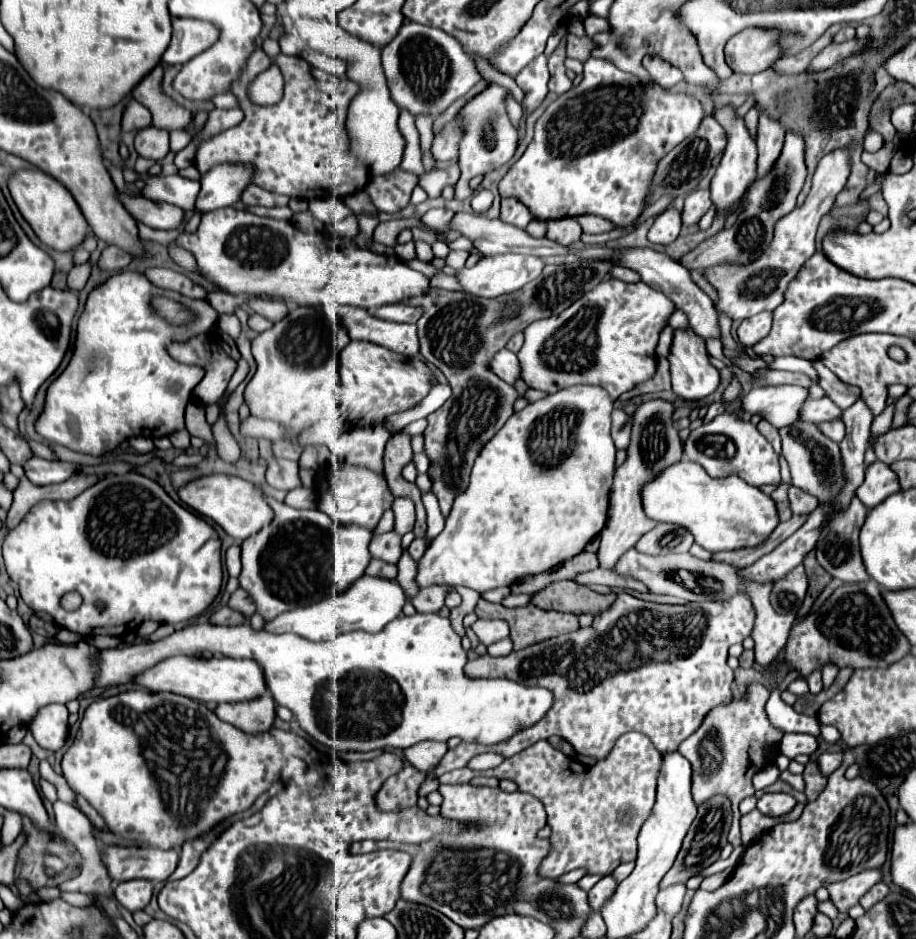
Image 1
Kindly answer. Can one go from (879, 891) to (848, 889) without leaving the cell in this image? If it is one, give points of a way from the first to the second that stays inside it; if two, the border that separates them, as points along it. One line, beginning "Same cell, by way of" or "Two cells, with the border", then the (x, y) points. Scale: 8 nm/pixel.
Two cells, with the border (860, 904), (860, 899), (867, 892), (869, 892), (869, 890), (877, 882), (881, 881)

